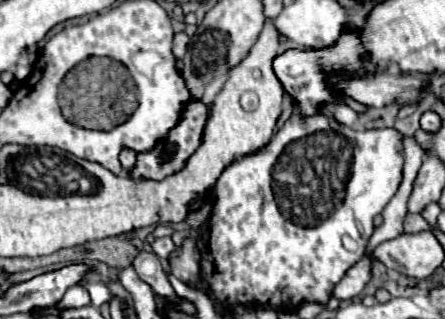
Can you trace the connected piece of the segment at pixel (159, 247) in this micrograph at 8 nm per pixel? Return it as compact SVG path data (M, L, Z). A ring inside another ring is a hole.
M156 238L150 246L158 258L170 258L170 254L176 250L172 238Z

